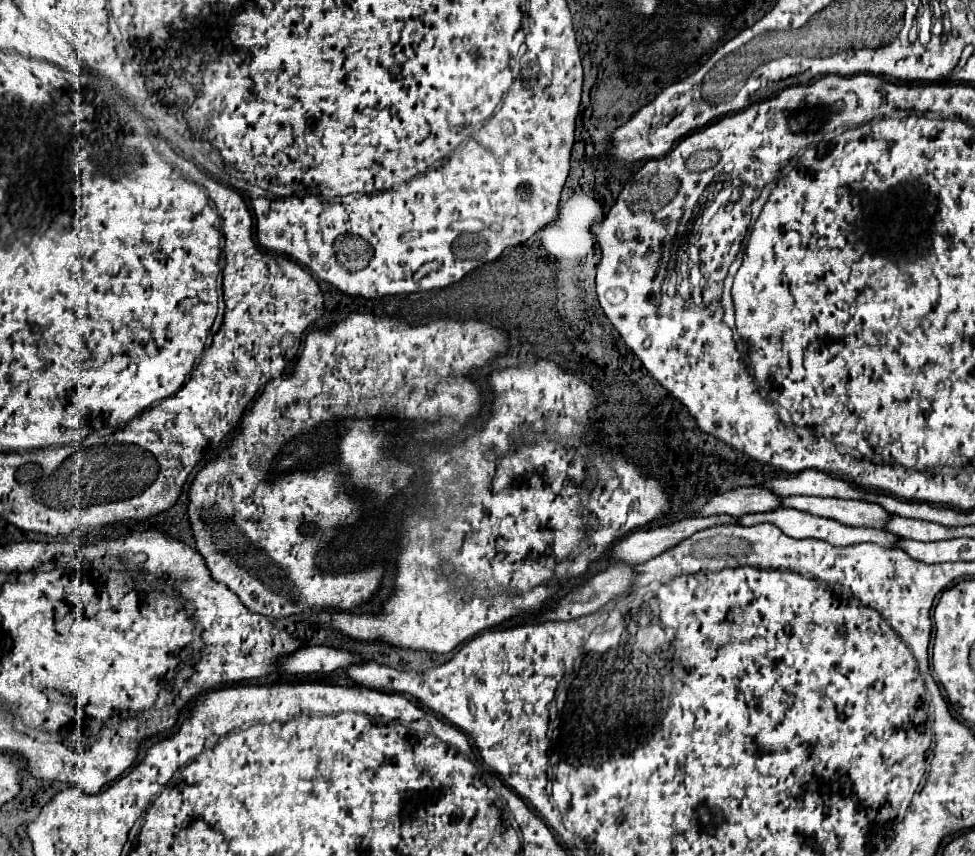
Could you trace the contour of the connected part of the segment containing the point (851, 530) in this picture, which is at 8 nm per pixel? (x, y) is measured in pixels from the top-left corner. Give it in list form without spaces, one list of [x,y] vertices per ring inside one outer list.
[[[778,508],[778,510],[770,510],[770,512],[760,512],[760,514],[746,514],[744,518],[738,518],[738,524],[742,524],[742,526],[754,526],[754,524],[760,524],[760,522],[776,524],[790,538],[816,538],[816,540],[830,542],[832,546],[852,546],[852,544],[860,544],[860,542],[872,542],[872,544],[878,544],[878,546],[894,546],[896,540],[898,540],[894,534],[888,534],[886,530],[844,526],[844,524],[832,520],[832,518],[820,518],[820,516],[804,514],[804,512],[792,510],[792,508]]]

